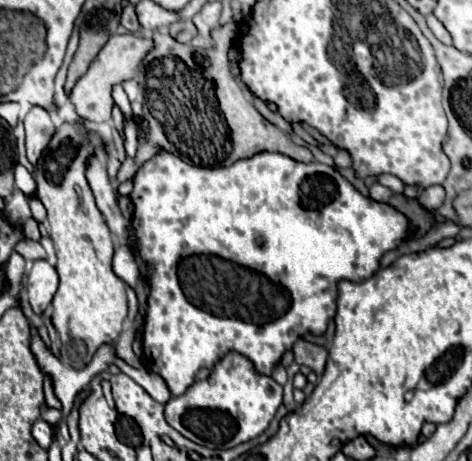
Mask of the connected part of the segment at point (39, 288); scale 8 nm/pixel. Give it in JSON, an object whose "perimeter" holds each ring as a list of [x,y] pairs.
{"perimeter":[[[36,260],[24,284],[28,288],[28,300],[30,300],[32,310],[36,314],[42,314],[56,294],[58,274],[46,260]]]}

